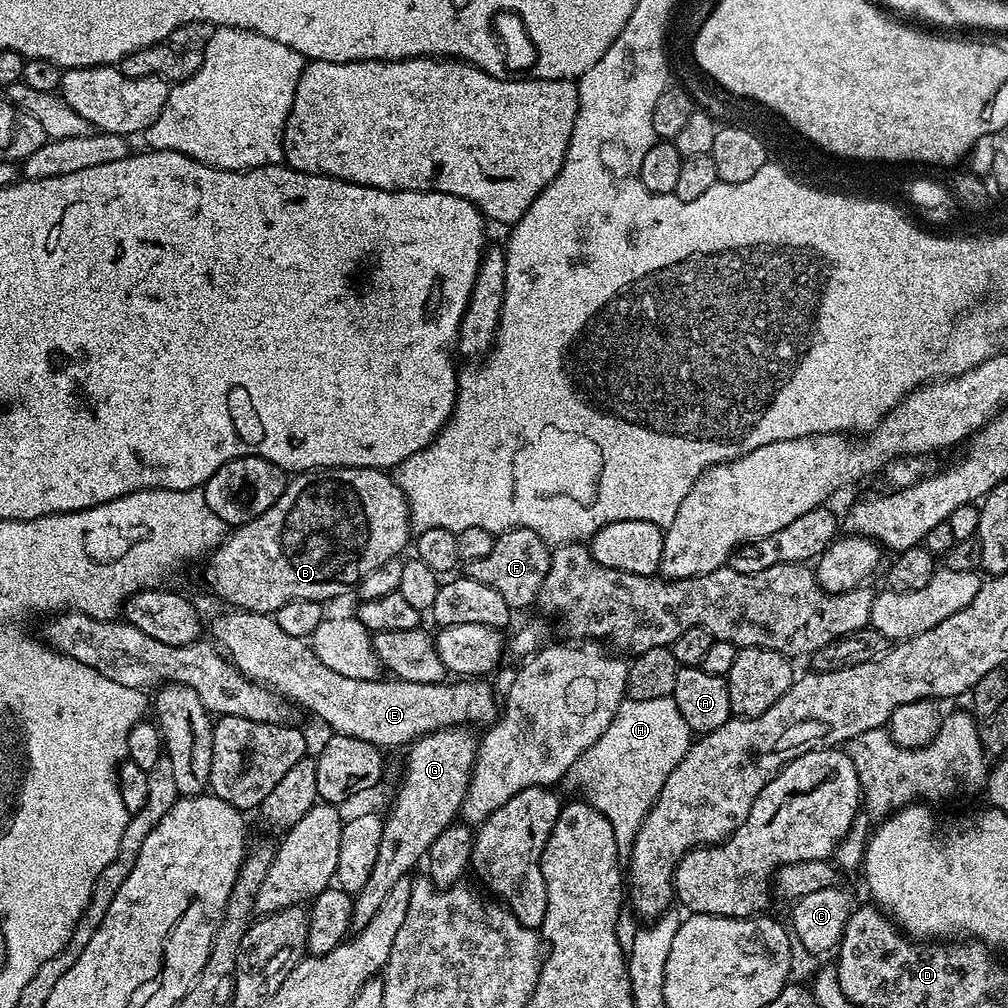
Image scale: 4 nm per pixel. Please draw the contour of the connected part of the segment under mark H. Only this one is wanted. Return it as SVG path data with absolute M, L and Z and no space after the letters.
M671 696L646 698L645 700L625 699L614 714L614 722L570 766L562 781L563 787L581 788L583 799L593 804L614 826L614 838L621 853L631 853L632 843L654 806L670 770L682 762L688 748L694 742L692 728L682 718L682 710Z

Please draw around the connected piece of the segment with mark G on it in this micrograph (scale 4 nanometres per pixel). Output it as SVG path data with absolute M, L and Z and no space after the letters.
M468 726L458 728L443 728L437 732L426 734L420 740L412 741L408 752L408 765L404 768L404 781L396 792L396 801L392 804L388 816L383 817L384 829L382 830L382 842L378 842L378 859L374 862L374 870L370 870L370 878L366 886L362 886L360 892L355 893L352 901L352 927L359 930L364 928L374 914L382 906L382 901L398 881L409 875L408 871L416 863L427 857L430 846L442 830L446 830L460 815L460 807L466 798L468 783L472 777L472 767L476 762L476 751L478 749L478 736Z

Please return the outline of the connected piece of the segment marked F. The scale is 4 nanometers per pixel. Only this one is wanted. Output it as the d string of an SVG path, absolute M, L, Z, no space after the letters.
M511 528L496 536L494 546L486 558L478 558L467 565L467 575L473 580L490 586L490 590L498 590L502 598L506 598L509 608L532 608L536 602L538 590L542 590L542 582L546 582L546 570L550 570L552 552L550 546L534 530Z

